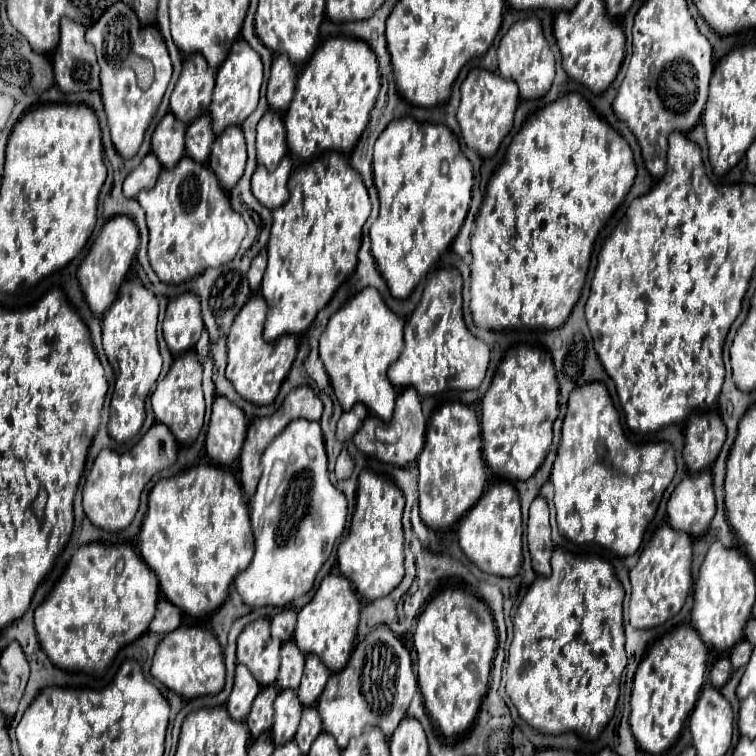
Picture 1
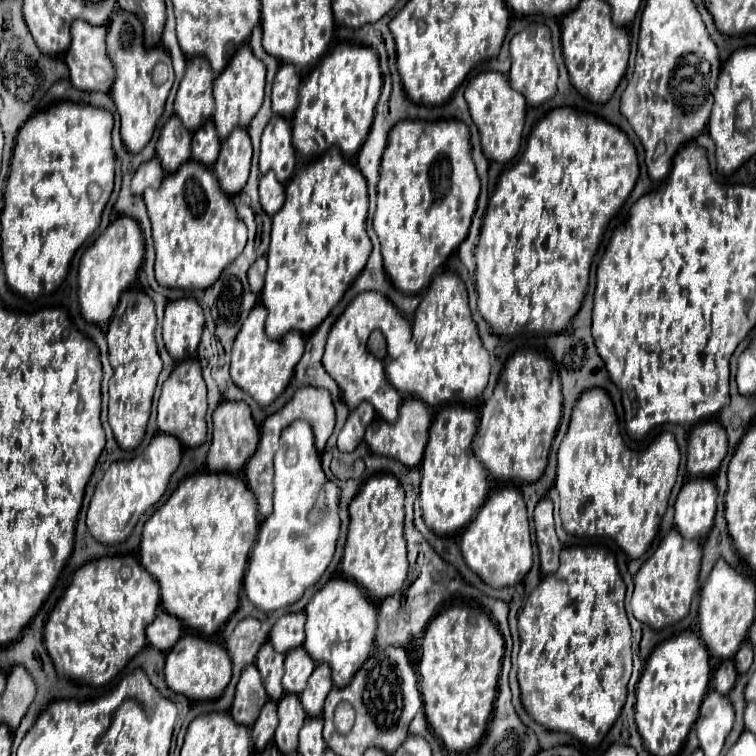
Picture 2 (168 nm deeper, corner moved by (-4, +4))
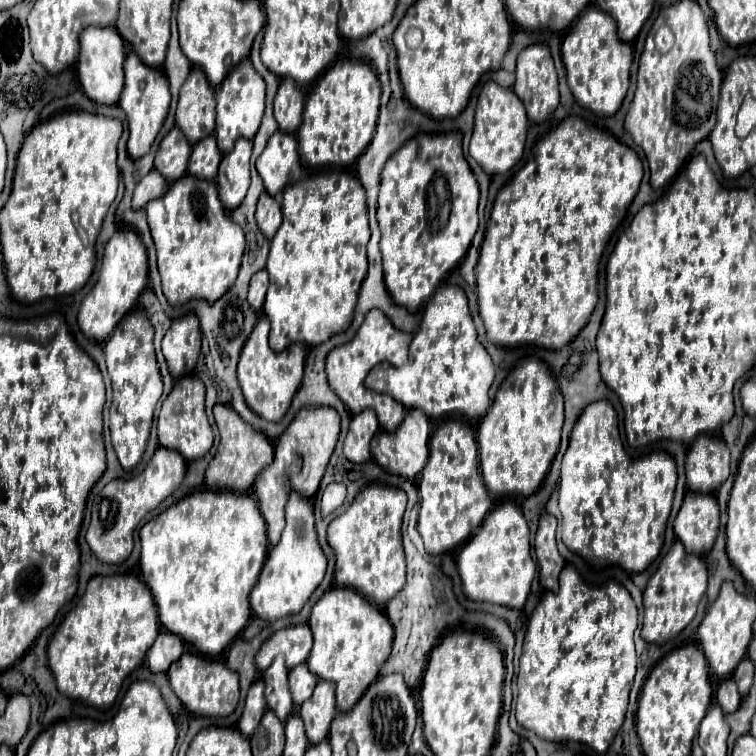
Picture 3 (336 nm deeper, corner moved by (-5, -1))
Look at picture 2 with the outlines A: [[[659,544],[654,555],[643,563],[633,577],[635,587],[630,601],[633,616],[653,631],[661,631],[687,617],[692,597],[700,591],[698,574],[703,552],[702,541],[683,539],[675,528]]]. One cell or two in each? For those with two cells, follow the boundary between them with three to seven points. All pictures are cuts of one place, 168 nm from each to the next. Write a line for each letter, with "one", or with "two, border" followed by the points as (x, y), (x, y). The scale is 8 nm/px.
A: one

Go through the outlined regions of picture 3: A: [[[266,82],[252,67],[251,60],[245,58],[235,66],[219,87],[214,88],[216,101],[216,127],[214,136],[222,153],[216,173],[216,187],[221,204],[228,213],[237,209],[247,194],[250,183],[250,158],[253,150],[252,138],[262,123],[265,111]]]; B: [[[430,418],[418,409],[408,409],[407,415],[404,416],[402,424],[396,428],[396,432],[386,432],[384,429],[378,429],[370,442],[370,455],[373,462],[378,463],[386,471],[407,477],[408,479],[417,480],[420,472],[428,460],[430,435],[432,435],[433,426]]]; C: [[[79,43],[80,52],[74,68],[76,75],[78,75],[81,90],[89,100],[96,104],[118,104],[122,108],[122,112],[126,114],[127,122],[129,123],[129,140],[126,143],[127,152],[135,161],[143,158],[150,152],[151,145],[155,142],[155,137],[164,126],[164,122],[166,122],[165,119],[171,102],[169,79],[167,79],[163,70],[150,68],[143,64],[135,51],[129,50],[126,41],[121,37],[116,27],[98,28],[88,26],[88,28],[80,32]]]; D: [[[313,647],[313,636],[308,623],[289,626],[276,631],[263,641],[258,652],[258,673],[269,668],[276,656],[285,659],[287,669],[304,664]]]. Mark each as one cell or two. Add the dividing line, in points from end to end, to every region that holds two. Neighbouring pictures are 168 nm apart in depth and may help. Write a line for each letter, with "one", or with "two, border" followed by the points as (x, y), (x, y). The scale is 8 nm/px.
A: two, border (251, 140), (239, 137), (233, 143), (230, 150), (222, 155)
B: one
C: two, border (128, 49), (122, 64), (123, 84), (118, 103)
D: one

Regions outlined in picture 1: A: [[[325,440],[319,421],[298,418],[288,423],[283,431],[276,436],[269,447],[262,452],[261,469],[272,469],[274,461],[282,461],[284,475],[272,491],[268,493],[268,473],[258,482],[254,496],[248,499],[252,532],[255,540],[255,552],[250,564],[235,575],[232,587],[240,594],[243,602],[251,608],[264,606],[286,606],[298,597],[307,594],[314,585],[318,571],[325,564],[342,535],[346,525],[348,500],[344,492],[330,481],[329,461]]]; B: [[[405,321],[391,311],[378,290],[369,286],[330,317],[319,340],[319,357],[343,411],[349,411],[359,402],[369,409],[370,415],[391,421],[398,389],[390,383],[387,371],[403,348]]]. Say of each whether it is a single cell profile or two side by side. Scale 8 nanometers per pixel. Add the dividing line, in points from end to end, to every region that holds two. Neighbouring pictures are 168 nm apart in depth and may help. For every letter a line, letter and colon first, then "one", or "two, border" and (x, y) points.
A: one
B: one

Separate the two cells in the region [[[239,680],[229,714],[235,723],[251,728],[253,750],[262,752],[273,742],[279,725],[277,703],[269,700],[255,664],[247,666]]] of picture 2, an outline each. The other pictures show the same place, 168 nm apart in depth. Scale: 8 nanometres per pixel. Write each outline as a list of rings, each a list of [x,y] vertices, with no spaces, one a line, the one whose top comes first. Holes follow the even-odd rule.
[[[255,664],[247,666],[239,680],[229,714],[235,723],[251,728],[258,719],[262,707],[269,701],[269,696]]]
[[[269,700],[259,712],[258,719],[251,727],[251,738],[253,750],[262,752],[267,747],[267,743],[273,742],[275,731],[278,728],[279,720],[277,716],[277,703]]]

